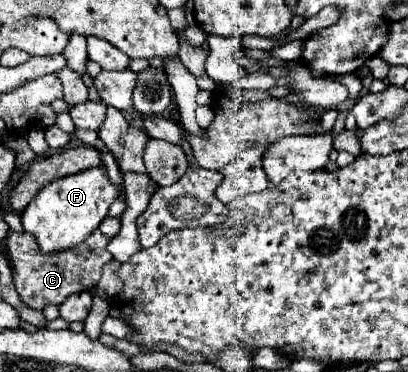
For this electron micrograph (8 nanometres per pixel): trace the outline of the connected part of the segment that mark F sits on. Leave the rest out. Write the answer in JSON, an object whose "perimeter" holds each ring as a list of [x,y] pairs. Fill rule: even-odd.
{"perimeter":[[[88,168],[78,174],[58,178],[46,184],[22,212],[24,230],[36,236],[44,254],[74,248],[100,226],[118,194],[120,190],[108,180],[104,168]]]}

